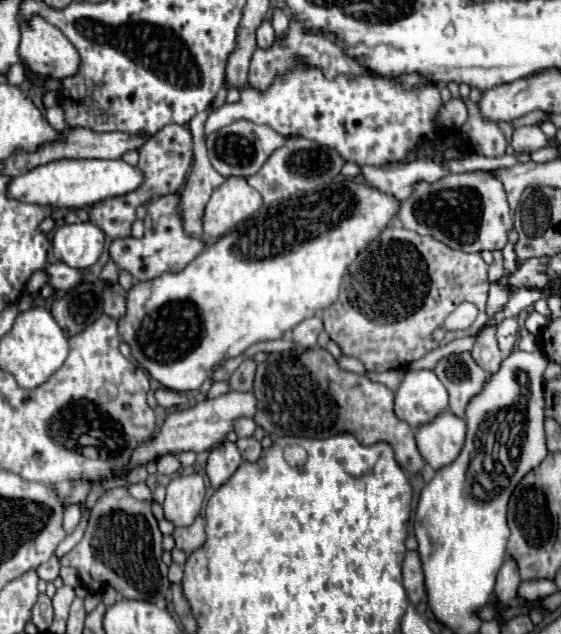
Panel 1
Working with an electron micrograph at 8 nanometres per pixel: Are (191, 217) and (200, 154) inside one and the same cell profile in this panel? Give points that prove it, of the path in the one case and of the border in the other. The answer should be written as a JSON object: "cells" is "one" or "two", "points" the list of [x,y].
{"cells":"one","points":[[197,203]]}

